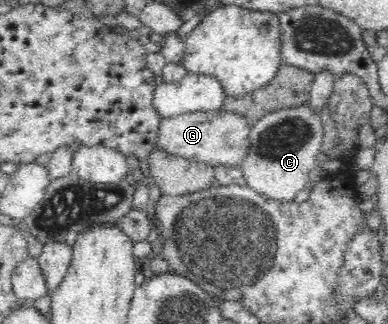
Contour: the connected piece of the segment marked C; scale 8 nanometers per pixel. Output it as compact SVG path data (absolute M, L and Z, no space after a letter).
M309 104L263 116L251 128L247 156L240 165L246 184L271 201L292 202L297 192L304 191L308 175L318 166L323 134L320 115L314 113Z

